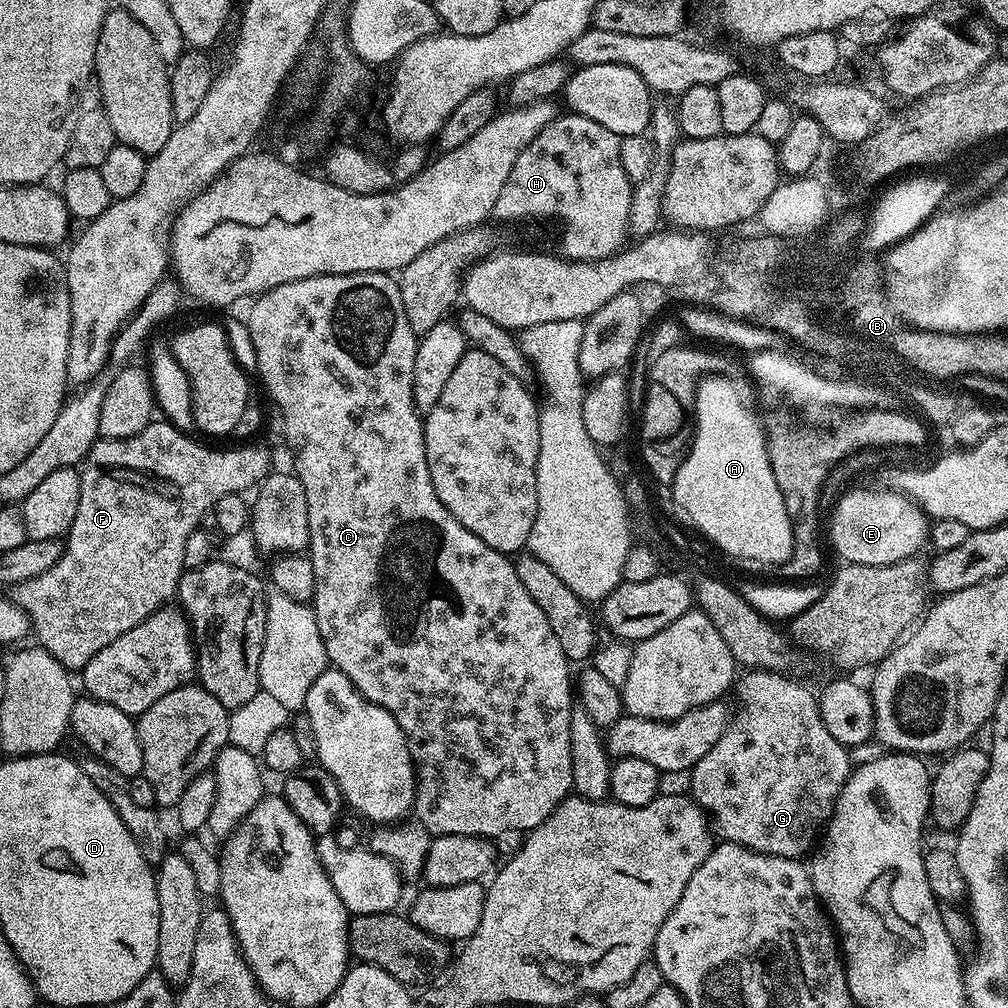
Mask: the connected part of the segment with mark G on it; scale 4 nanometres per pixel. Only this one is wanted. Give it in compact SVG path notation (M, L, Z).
M748 670L737 679L734 693L740 699L740 713L735 713L722 738L690 769L690 796L711 817L718 832L720 827L727 843L741 844L763 856L800 860L817 847L818 837L836 811L836 800L852 775L854 760L848 757L849 749L826 730L817 693L790 677L783 672Z

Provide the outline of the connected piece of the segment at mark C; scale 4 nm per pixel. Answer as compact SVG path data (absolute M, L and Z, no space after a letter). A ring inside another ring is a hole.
M355 272L354 274L342 274L341 276L311 276L310 278L302 278L294 282L279 284L277 288L270 288L266 292L261 292L259 296L251 301L251 304L252 309L248 312L248 340L252 343L253 354L256 355L256 368L260 371L260 380L264 383L265 390L272 395L272 400L276 403L274 404L275 411L280 413L283 422L285 422L283 439L285 441L288 440L293 454L296 455L294 474L302 482L302 490L306 490L306 514L310 522L310 538L308 539L306 555L312 559L312 565L314 566L314 590L316 591L310 603L318 622L318 634L322 634L322 642L326 646L329 665L337 668L342 674L346 674L346 678L350 678L352 685L370 702L390 710L390 714L394 714L398 726L402 726L402 734L406 734L408 749L412 751L412 764L416 768L414 816L418 823L428 831L429 836L466 834L467 836L497 838L496 836L504 836L507 832L520 832L519 834L531 832L539 824L546 822L546 818L550 818L550 814L554 814L554 810L572 792L570 722L572 721L572 710L574 707L574 684L573 681L572 684L568 681L570 661L566 658L566 654L562 654L562 645L558 643L558 637L554 635L554 630L550 630L550 622L546 622L546 614L542 614L542 610L538 610L538 602L534 602L534 598L530 598L530 594L526 594L526 586L522 586L522 582L518 582L515 563L505 553L486 546L486 542L482 542L482 538L470 534L470 530L466 530L466 526L462 526L462 522L458 522L458 518L454 518L454 514L450 514L450 510L446 510L446 506L442 506L438 494L434 494L434 482L430 482L430 470L426 466L424 421L415 402L412 400L414 354L416 353L418 337L406 318L406 310L402 306L402 294L400 293L399 283L386 272Z

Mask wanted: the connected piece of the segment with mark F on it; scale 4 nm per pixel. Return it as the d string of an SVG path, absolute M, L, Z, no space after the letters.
M161 423L147 424L139 432L140 442L134 442L132 446L136 446L136 450L150 450L150 460L180 458L182 462L178 464L182 464L182 476L188 476L182 480L186 480L186 488L192 488L192 497L180 496L181 504L163 500L160 484L156 484L160 476L126 476L126 481L116 481L116 476L103 477L95 469L89 469L89 472L80 470L78 512L74 514L74 522L63 541L64 555L54 562L54 566L50 566L50 570L15 585L14 601L31 621L31 631L34 636L36 634L35 643L58 658L63 668L83 670L86 662L90 662L102 646L110 646L114 638L122 638L126 630L138 626L138 622L167 605L171 601L168 599L177 595L180 578L185 571L186 538L197 531L200 515L203 512L205 515L223 494L251 491L269 475L270 458L262 448L240 444L234 449L214 449L192 440L191 435L175 428L172 423Z

